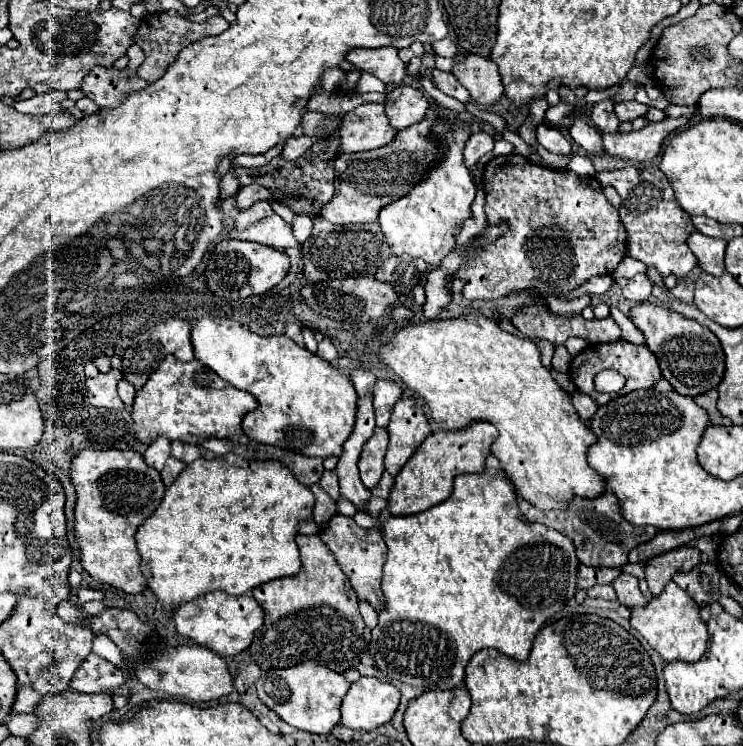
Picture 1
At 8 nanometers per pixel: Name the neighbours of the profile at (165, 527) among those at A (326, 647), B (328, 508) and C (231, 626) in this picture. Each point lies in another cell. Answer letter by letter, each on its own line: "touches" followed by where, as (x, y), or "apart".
A: touches (286, 575)
B: touches (314, 501)
C: touches (213, 591)

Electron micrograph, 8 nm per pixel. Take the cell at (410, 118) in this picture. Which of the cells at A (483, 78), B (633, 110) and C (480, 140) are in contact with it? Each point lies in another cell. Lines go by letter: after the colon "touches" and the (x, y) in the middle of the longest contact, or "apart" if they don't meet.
A: apart
B: apart
C: apart

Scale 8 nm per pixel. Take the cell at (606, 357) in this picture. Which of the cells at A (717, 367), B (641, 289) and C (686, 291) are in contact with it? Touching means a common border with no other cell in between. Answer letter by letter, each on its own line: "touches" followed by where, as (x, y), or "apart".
A: touches (656, 358)
B: apart
C: apart

